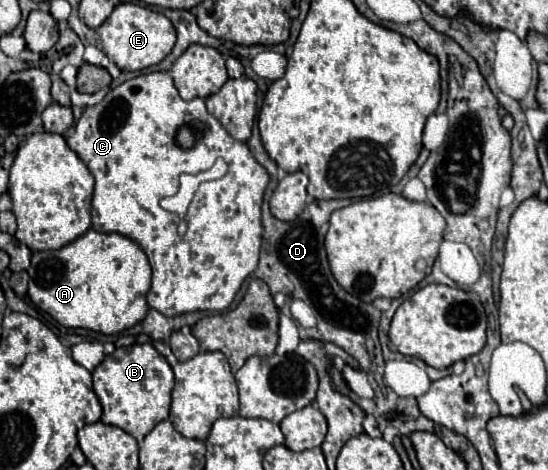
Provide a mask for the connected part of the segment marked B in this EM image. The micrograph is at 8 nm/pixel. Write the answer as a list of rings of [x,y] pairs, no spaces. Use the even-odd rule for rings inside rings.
[[[151,344],[117,348],[103,360],[103,364],[99,364],[99,368],[93,370],[93,388],[103,406],[101,420],[105,424],[123,428],[139,442],[147,432],[153,430],[155,424],[167,420],[169,404],[173,402],[173,386],[175,378],[172,367]]]

